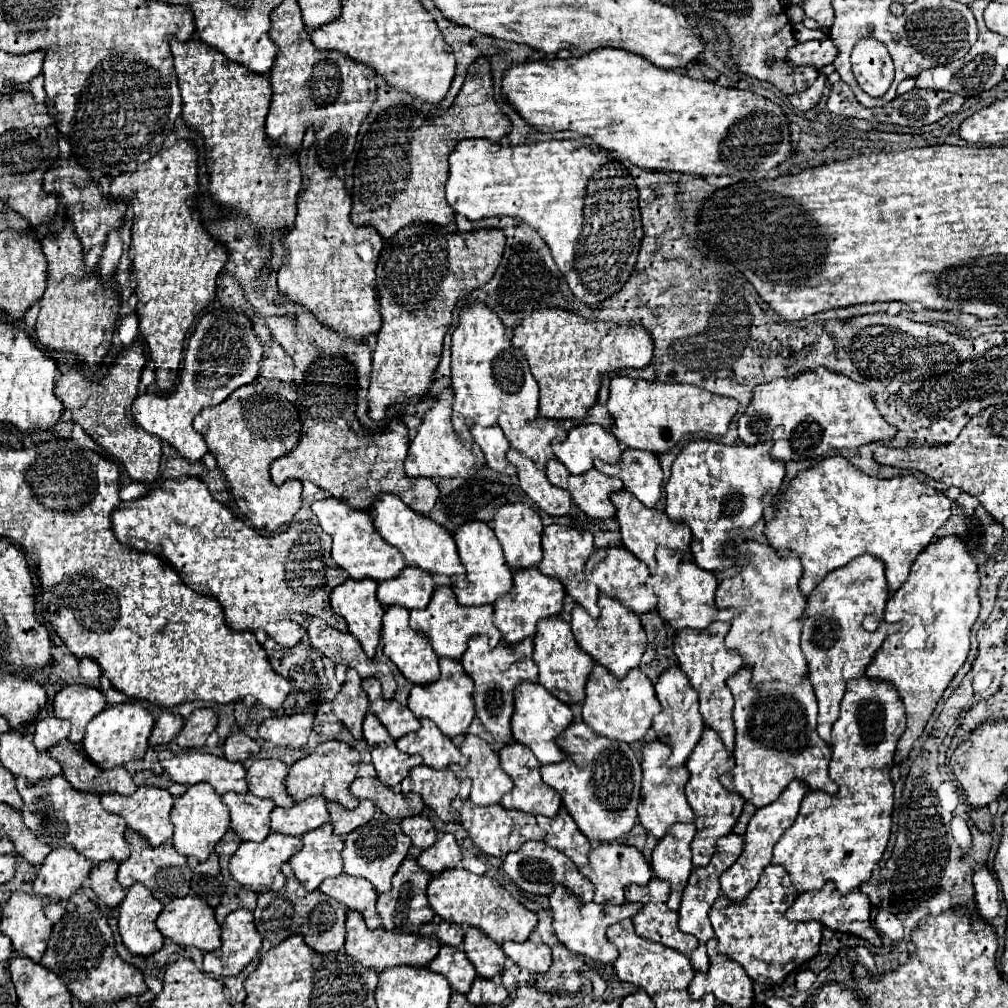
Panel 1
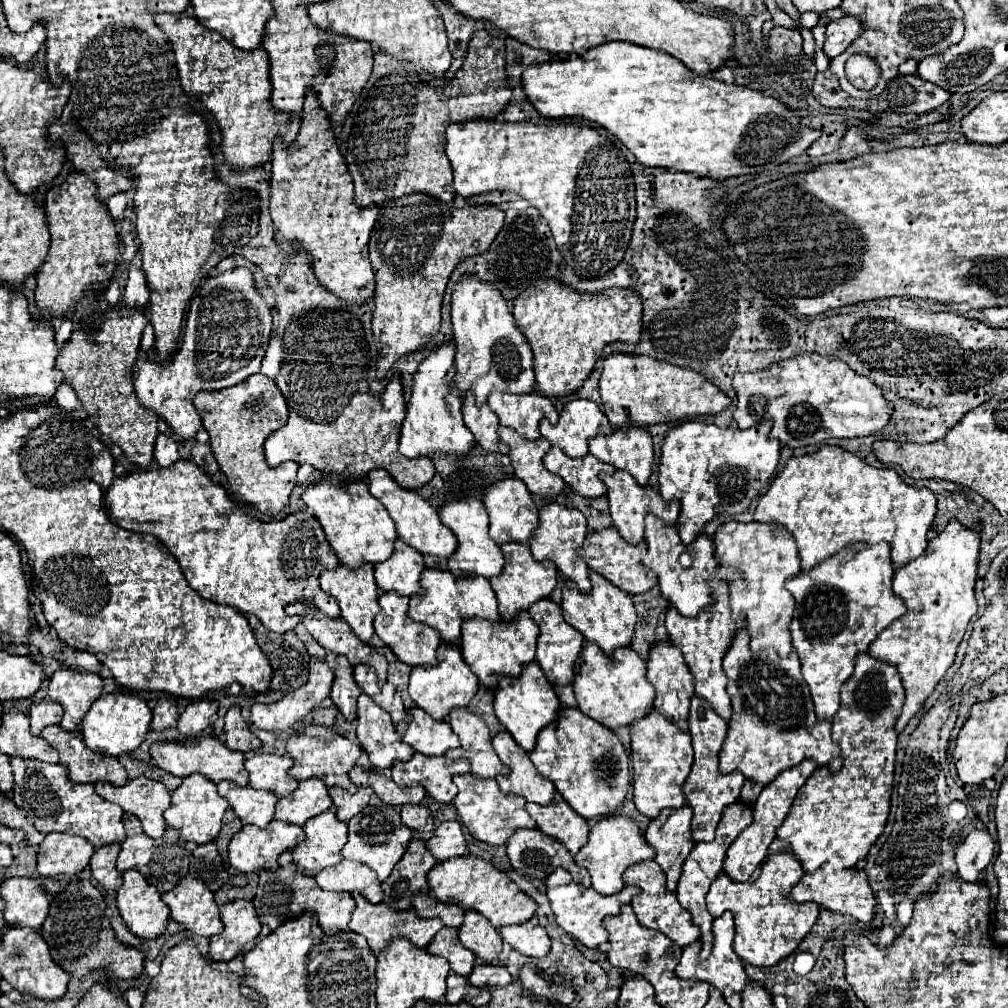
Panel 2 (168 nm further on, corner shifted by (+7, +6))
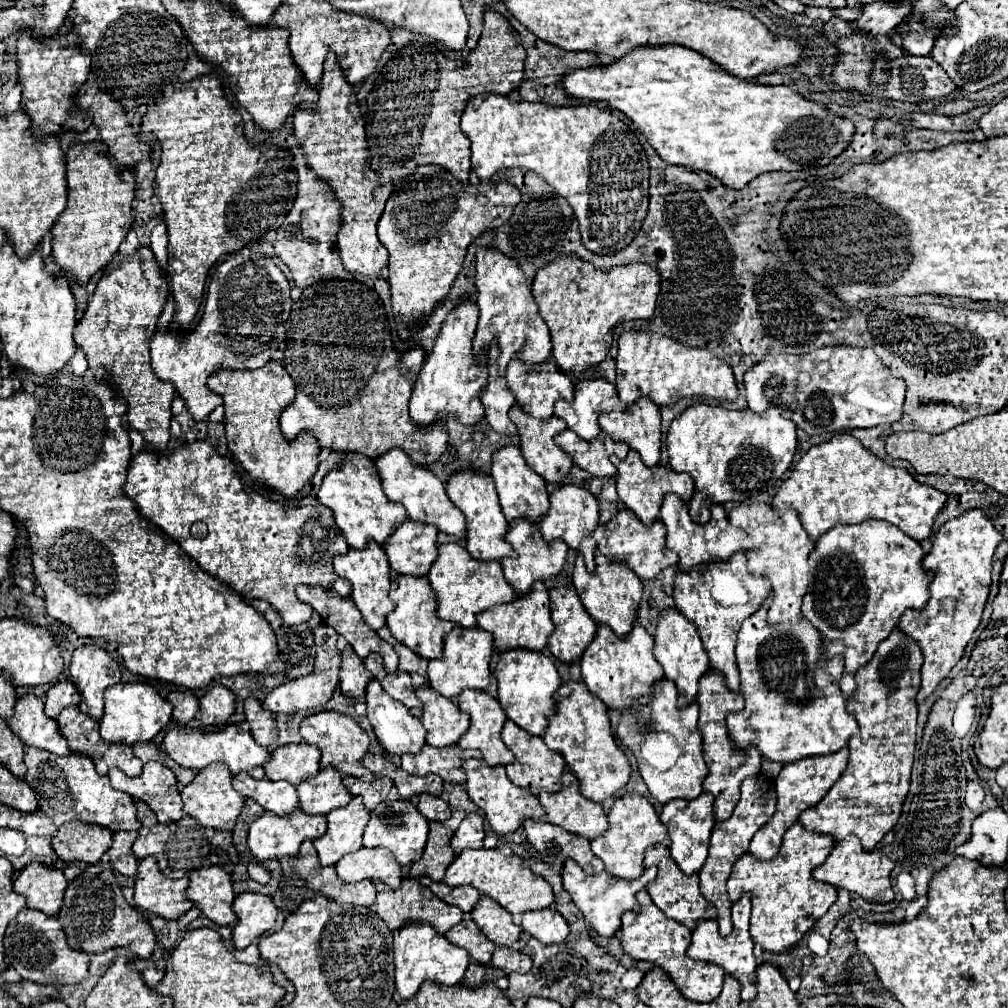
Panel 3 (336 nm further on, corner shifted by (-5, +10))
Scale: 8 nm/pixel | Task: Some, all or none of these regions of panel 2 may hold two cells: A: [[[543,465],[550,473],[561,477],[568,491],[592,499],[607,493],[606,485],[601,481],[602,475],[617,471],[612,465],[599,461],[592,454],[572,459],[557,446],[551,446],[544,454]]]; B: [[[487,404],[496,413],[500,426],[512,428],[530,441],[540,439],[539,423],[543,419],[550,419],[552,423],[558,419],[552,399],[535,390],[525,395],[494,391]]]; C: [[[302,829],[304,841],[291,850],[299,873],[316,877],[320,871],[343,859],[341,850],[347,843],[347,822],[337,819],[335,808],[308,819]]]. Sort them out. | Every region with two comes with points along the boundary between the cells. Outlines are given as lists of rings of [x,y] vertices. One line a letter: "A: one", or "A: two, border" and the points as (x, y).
A: one
B: one
C: one

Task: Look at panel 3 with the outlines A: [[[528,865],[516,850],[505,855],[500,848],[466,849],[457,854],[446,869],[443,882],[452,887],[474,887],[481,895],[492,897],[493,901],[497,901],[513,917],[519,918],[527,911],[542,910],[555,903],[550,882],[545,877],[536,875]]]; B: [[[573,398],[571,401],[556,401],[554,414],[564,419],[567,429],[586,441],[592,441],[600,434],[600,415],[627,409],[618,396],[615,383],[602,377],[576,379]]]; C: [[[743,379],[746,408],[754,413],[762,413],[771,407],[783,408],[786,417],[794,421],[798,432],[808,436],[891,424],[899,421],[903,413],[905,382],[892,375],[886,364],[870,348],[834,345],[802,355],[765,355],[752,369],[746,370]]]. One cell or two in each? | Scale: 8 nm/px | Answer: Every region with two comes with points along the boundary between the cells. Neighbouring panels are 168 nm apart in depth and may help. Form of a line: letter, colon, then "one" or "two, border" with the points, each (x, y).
A: one
B: one
C: one

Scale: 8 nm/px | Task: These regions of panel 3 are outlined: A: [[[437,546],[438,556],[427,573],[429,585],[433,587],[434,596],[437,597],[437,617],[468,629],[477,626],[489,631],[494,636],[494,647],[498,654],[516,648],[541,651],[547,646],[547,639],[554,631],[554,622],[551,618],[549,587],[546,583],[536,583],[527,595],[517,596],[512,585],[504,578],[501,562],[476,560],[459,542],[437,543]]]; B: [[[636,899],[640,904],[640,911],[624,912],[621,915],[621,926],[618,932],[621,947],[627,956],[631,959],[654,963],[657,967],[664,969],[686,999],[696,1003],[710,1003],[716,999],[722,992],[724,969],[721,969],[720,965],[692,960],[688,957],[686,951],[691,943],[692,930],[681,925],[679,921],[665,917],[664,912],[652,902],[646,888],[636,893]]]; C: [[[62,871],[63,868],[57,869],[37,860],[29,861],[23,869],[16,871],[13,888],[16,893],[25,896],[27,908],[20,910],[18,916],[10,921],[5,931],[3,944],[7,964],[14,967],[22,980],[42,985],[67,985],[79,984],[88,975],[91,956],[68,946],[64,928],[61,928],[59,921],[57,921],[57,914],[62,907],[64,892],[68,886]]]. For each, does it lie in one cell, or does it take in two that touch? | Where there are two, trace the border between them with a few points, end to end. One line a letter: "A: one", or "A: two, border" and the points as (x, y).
A: two, border (516, 596), (506, 603), (485, 608), (475, 618), (477, 625)
B: one
C: two, border (27, 908), (35, 908), (49, 915), (56, 916)

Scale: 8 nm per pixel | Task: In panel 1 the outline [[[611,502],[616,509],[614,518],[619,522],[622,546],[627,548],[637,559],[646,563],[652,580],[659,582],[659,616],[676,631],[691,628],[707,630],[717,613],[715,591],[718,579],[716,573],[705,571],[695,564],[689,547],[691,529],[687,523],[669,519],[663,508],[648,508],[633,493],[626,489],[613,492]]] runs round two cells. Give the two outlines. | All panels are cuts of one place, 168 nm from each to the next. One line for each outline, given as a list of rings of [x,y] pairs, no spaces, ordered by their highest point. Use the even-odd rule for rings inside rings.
[[[626,489],[613,492],[611,502],[616,509],[614,518],[619,522],[622,536],[622,546],[627,548],[637,559],[646,563],[649,572],[654,574],[656,568],[655,550],[658,545],[673,550],[689,551],[691,544],[691,529],[687,523],[669,519],[663,508],[648,508],[639,501],[633,493]]]
[[[658,545],[655,550],[656,568],[652,580],[659,582],[659,616],[676,631],[691,628],[692,630],[707,630],[717,613],[715,591],[718,579],[716,573],[705,571],[695,564],[690,551],[673,550]]]

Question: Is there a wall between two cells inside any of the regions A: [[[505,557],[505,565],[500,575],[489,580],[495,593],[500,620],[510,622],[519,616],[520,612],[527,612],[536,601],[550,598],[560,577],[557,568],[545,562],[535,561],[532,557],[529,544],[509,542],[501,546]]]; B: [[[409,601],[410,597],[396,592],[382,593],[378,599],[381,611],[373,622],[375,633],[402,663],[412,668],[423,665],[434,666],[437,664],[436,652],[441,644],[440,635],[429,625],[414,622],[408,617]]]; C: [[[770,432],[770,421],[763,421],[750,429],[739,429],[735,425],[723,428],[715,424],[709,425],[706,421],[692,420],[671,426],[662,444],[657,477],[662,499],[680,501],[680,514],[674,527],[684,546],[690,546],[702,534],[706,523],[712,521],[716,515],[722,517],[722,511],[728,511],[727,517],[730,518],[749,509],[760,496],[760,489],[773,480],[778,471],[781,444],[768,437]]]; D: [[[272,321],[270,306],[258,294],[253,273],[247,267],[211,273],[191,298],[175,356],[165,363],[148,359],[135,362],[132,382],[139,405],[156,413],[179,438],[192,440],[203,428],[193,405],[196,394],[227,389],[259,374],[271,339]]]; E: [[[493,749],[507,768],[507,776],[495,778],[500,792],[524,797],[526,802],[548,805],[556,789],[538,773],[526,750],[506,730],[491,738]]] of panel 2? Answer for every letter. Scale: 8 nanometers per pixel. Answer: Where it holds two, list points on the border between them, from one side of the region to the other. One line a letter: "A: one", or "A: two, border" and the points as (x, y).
A: one
B: one
C: one
D: one
E: one

